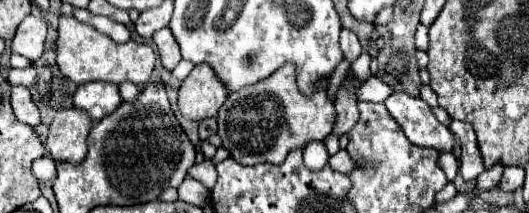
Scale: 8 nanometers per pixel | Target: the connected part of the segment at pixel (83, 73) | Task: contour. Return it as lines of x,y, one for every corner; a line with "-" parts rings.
60,17
58,27
58,57
56,63
62,71
62,75
70,77
74,83
88,83
88,81
110,81
110,83
122,83
132,81
136,85
144,85
150,81
150,75
154,71
154,49
146,43
114,43
108,35
96,31
88,23
80,23
74,17

